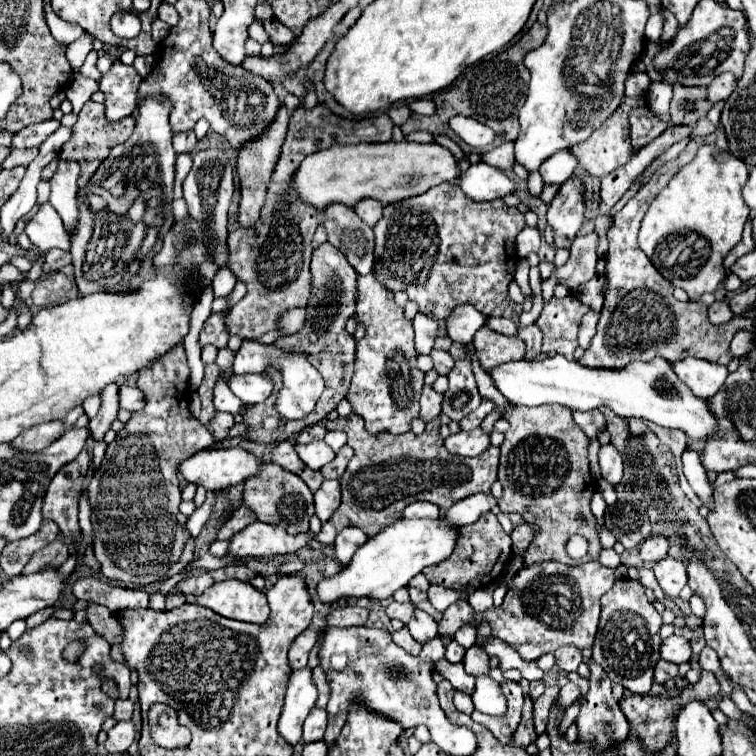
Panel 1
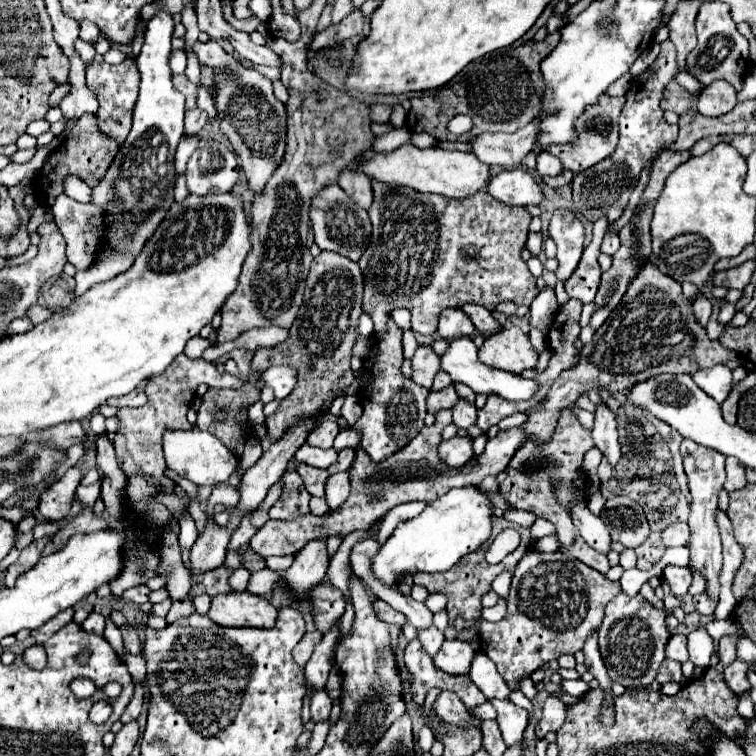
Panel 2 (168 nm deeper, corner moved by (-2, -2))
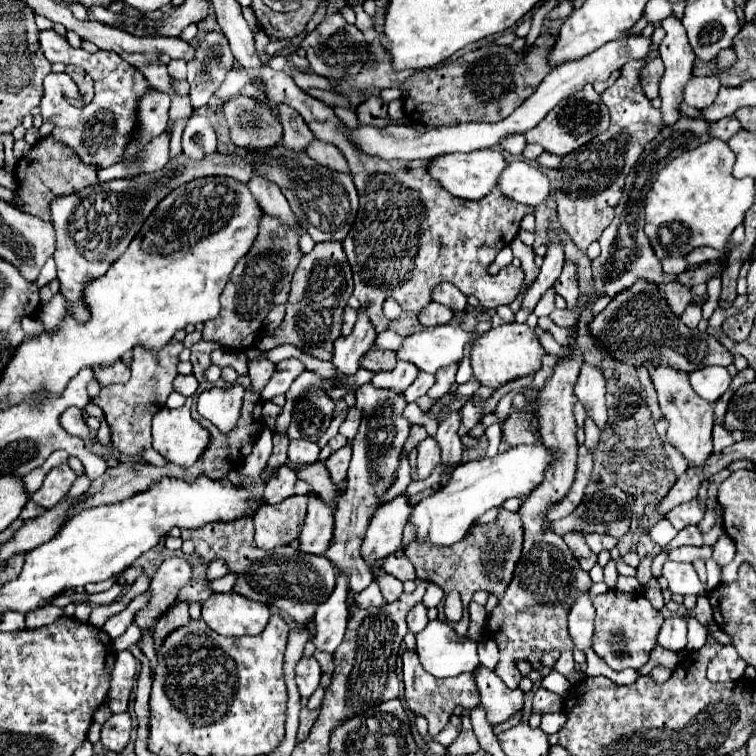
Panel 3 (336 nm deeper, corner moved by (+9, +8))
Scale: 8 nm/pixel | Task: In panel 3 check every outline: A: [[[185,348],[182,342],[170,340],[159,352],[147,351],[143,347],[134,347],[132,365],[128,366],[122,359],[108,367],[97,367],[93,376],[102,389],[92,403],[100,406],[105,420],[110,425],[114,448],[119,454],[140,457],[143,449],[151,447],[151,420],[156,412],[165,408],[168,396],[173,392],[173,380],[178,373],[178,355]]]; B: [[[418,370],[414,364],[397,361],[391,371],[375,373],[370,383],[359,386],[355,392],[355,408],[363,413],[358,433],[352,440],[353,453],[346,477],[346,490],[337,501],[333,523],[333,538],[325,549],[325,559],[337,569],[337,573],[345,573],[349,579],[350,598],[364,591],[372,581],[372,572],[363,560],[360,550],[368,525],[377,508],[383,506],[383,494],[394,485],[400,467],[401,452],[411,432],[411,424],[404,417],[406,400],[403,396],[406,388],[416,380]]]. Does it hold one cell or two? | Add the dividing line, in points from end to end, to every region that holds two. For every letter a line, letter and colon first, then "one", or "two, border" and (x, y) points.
A: two, border (131, 366), (130, 375), (126, 382), (111, 383), (102, 387)
B: two, border (370, 383), (378, 388), (389, 388), (402, 393)

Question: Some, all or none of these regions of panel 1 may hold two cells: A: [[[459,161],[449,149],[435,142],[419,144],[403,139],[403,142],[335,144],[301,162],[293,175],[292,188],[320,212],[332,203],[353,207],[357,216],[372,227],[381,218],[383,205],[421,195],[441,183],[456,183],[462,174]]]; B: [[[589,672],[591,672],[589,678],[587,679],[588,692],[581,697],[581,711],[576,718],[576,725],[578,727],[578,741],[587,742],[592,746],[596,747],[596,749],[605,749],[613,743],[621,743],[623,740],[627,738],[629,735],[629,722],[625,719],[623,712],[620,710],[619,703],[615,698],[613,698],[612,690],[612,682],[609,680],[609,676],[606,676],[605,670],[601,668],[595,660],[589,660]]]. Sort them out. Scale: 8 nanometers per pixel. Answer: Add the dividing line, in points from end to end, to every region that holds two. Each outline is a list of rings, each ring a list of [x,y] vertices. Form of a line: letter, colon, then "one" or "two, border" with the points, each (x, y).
A: two, border (382, 205), (377, 199), (366, 196), (360, 199), (353, 207)
B: one

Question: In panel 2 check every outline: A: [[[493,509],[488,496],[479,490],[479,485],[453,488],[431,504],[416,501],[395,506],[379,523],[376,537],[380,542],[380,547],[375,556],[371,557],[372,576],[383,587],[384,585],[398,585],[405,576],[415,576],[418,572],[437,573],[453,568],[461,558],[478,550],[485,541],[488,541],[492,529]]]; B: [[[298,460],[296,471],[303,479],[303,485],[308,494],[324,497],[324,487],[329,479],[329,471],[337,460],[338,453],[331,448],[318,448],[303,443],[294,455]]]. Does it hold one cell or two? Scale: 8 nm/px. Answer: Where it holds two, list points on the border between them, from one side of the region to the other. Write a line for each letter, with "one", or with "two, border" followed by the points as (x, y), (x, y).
A: two, border (427, 504), (416, 516), (401, 521), (385, 541), (380, 544)
B: two, border (298, 462), (303, 461), (309, 465), (327, 469)

